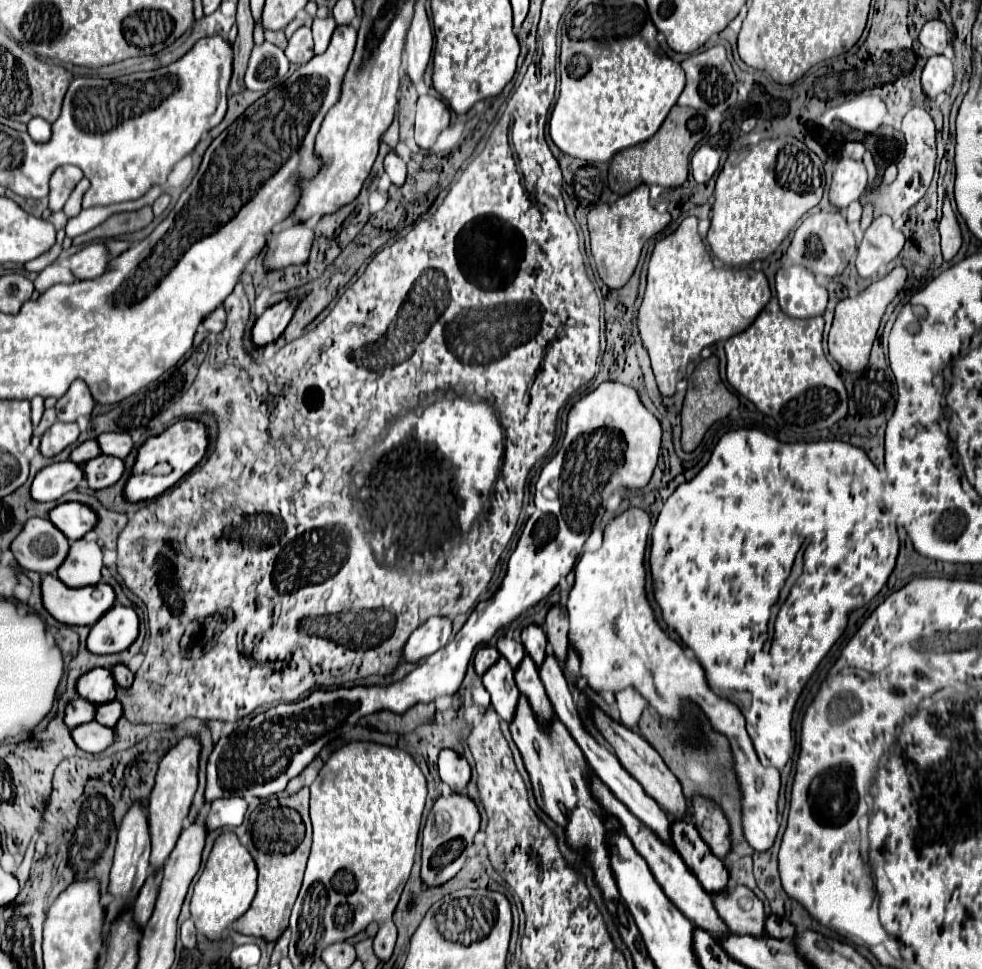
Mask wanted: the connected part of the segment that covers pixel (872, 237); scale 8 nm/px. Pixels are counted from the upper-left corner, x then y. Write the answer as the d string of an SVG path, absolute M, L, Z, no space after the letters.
M878 216L858 246L856 270L862 278L874 276L882 266L892 262L904 246L904 234L892 226L890 216Z

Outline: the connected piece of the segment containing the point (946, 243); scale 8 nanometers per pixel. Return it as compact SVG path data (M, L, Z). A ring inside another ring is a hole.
M948 200L944 202L944 214L940 220L940 236L942 236L942 258L944 262L950 262L962 246L962 236L960 236L960 226L956 222L956 216Z

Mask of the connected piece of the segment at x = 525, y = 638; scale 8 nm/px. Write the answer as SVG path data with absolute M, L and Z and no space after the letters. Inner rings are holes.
M530 624L522 630L520 634L522 638L522 644L526 648L526 652L530 654L530 658L540 666L544 656L546 656L546 634L544 634L544 628L538 626L538 624Z

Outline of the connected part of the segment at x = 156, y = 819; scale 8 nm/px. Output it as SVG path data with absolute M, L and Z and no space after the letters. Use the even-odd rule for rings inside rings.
M184 736L174 748L168 750L168 754L160 762L156 784L148 800L148 822L150 822L150 836L152 836L152 856L150 856L152 872L162 868L166 856L174 850L174 844L182 832L184 818L188 816L194 792L198 788L200 750L202 750L202 744L198 736Z

